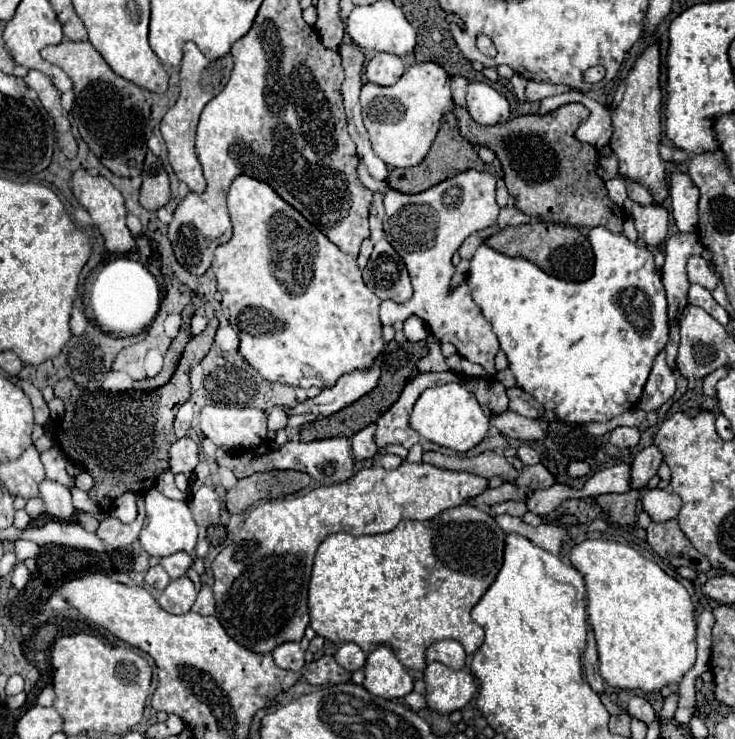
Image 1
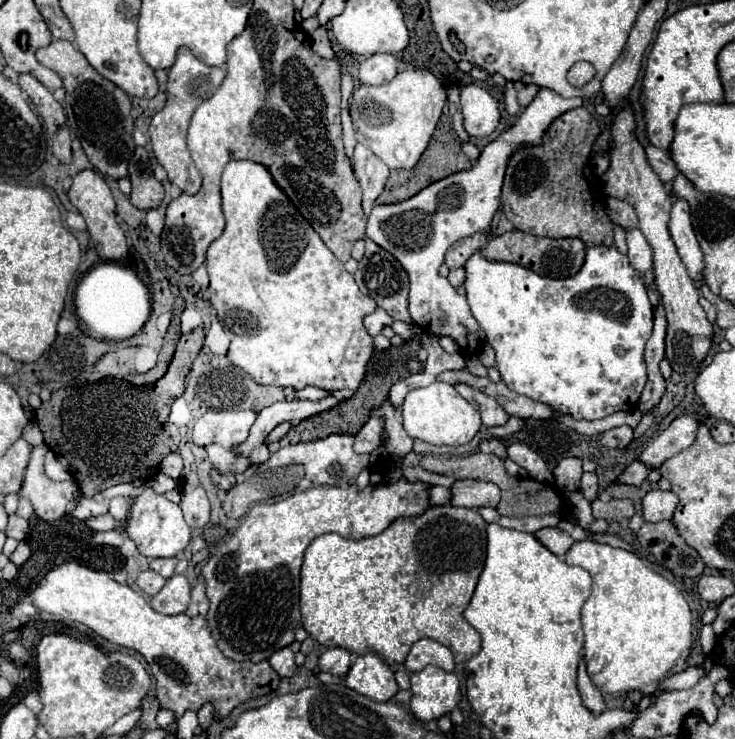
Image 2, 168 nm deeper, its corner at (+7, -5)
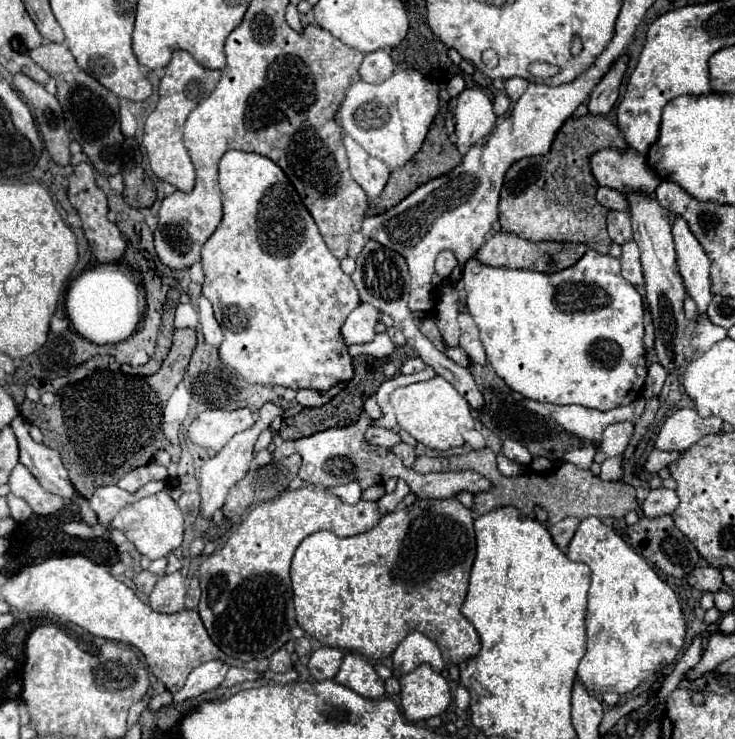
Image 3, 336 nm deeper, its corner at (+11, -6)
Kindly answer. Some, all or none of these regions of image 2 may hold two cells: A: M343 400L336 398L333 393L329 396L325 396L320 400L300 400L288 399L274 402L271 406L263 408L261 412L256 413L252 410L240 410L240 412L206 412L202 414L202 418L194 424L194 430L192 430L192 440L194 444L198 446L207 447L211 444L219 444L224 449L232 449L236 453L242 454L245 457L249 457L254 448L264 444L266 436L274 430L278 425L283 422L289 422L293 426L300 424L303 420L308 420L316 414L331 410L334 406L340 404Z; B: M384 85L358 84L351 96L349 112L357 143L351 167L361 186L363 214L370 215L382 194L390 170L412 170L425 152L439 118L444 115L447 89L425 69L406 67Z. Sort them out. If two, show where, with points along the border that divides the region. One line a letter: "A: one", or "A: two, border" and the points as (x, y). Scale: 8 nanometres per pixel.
A: two, border (257, 413), (256, 419), (249, 428), (247, 438), (233, 449)
B: two, border (357, 143), (366, 145), (390, 169)

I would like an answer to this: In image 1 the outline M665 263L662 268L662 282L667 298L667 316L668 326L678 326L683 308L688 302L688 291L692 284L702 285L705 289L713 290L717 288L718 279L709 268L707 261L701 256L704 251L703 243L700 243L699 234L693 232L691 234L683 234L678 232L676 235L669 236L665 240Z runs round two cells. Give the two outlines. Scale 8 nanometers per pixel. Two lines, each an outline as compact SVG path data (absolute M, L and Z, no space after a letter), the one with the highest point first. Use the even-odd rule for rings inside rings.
M683 234L669 236L665 240L665 263L662 268L662 282L667 298L668 326L678 326L683 308L688 302L688 291L692 285L687 278L686 264L694 255L701 255L704 251L700 243L699 234Z
M694 255L687 261L686 271L691 284L702 285L709 290L717 288L718 279L701 255Z

